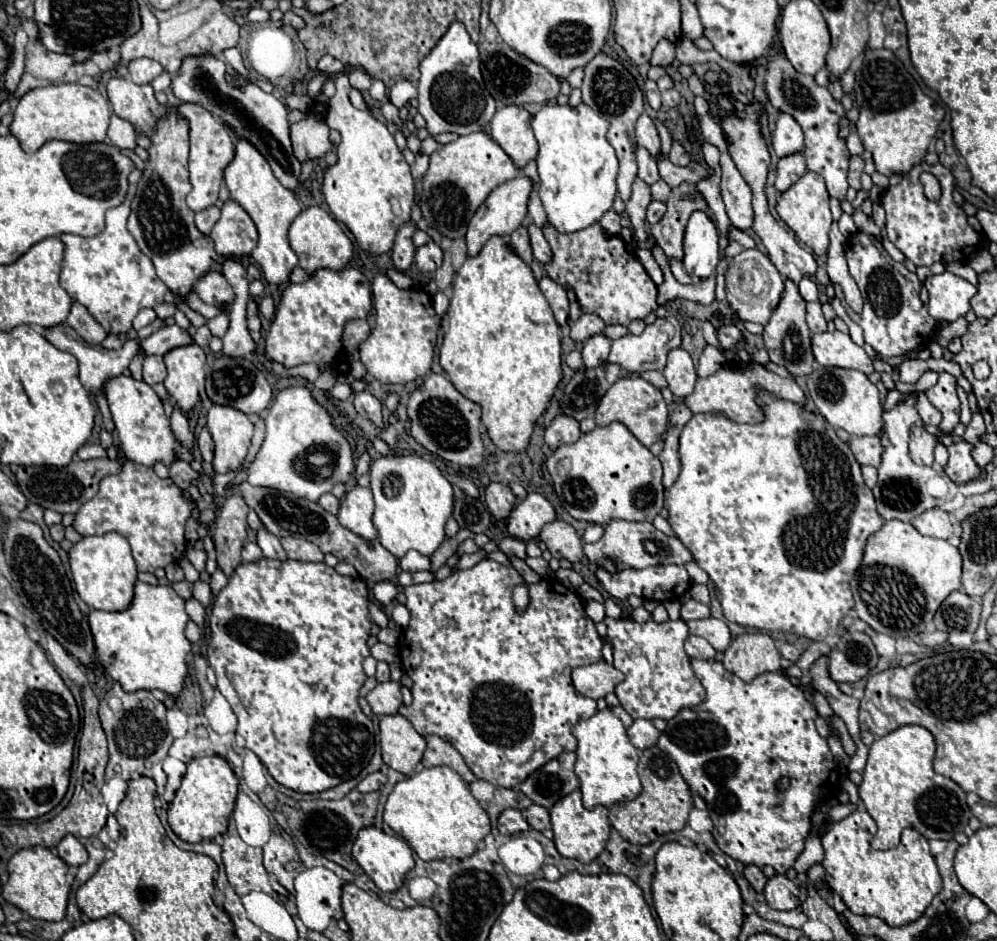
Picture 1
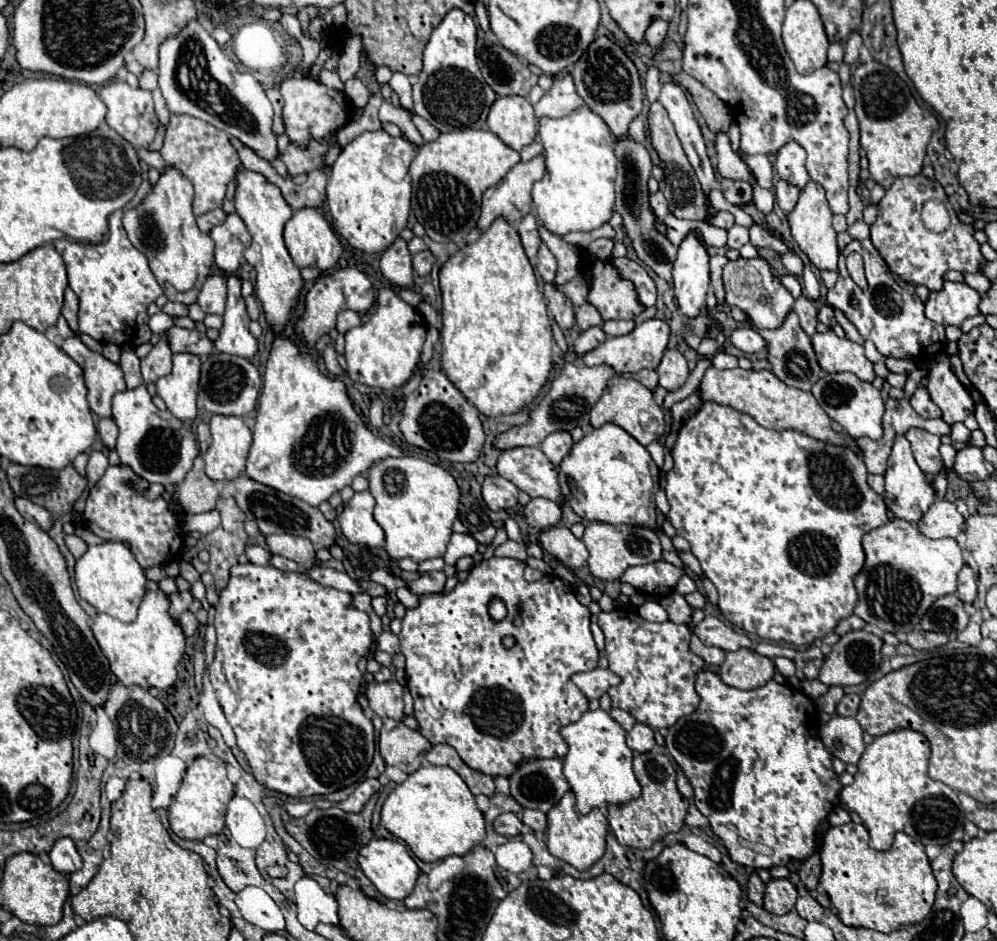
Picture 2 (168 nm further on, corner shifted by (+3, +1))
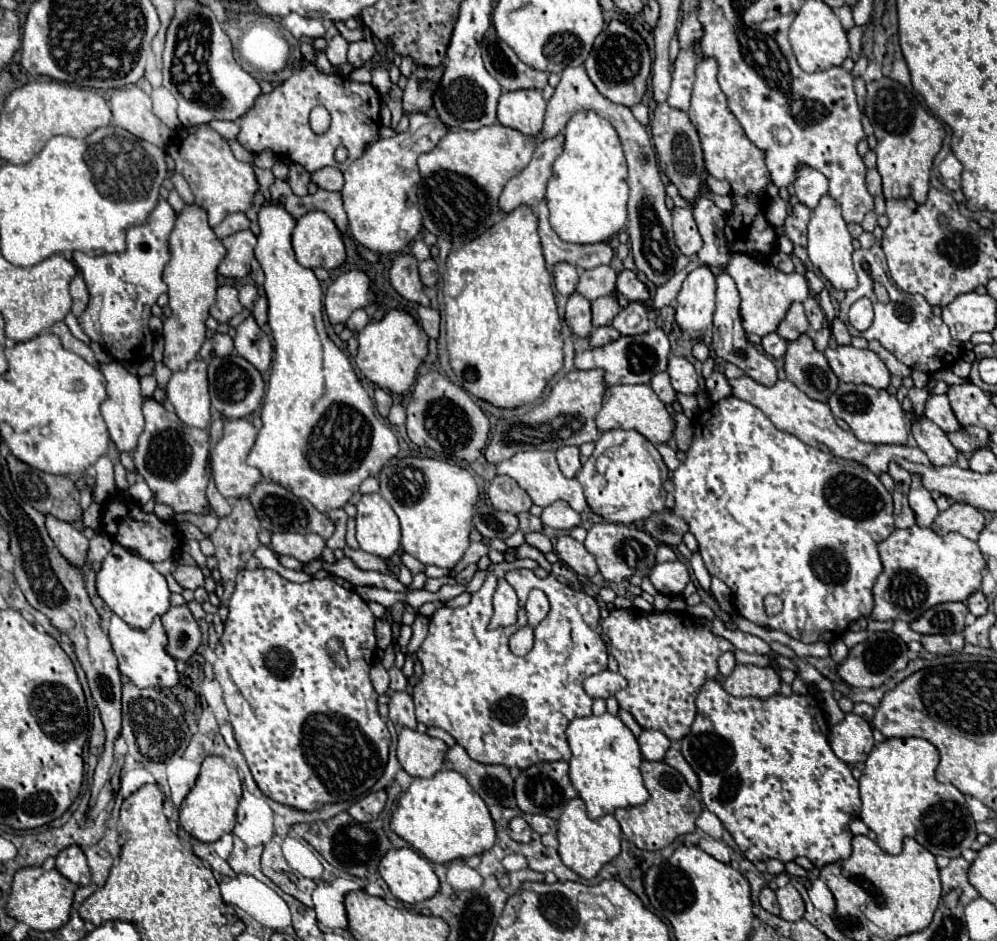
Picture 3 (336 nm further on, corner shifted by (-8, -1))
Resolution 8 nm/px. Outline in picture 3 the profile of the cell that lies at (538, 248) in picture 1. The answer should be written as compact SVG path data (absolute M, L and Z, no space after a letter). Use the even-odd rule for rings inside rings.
M560 263L554 267L554 283L560 295L572 295L576 291L578 285L578 269L568 265L568 263Z

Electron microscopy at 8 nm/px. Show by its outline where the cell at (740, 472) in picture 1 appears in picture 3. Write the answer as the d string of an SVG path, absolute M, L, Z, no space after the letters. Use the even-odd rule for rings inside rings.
M734 395L720 399L710 409L702 411L694 421L696 421L694 423L694 439L692 439L690 449L686 451L686 461L672 473L674 487L676 487L674 513L680 515L688 523L690 533L696 537L696 541L700 545L700 555L702 555L704 565L710 571L710 575L722 579L732 589L734 599L736 599L736 611L760 627L768 625L772 629L784 631L786 635L790 635L794 639L800 639L804 643L816 643L816 641L830 643L830 641L842 637L852 621L856 621L860 617L870 617L872 609L874 609L872 587L876 583L876 577L882 573L882 561L880 561L876 547L878 547L878 541L884 541L896 529L894 513L892 513L892 495L884 489L880 479L856 461L838 459L820 449L808 447L806 443L802 443L798 437L794 437L790 433L776 429L772 425L772 421L758 407L738 399ZM770 593L778 595L784 601L784 609L774 617L768 617L764 611L764 597Z

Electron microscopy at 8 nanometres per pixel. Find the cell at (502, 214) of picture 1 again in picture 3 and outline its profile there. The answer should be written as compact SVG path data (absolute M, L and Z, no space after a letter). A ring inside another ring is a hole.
M562 133L542 141L536 147L528 167L522 169L516 177L512 177L500 195L500 209L504 213L510 213L520 205L534 207L544 199L546 183L552 177L552 163L562 153L562 149L564 149Z

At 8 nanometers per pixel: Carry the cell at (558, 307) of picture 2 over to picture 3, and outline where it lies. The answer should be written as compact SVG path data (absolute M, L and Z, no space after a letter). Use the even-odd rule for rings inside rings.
M572 293L566 303L566 323L578 337L588 337L592 333L590 321L590 301L580 293Z

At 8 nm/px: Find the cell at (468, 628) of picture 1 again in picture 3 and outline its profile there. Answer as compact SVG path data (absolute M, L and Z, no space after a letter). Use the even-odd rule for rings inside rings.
M516 569L516 571L508 571L508 573L504 575L504 579L514 587L514 591L516 591L516 595L518 595L518 621L516 621L516 625L512 625L512 627L500 627L500 629L488 629L490 619L492 619L492 595L494 595L496 585L498 585L498 579L496 579L492 573L486 575L484 585L480 587L480 591L476 591L476 593L472 595L472 599L470 599L470 603L468 603L466 607L458 607L458 609L440 607L440 609L430 617L428 637L424 639L424 643L420 645L420 649L418 649L418 653L416 653L418 659L422 661L422 667L424 667L424 673L422 673L420 681L416 683L414 695L412 695L412 697L414 697L414 705L416 705L416 719L418 719L420 723L424 723L426 727L440 727L440 729L448 731L452 737L456 737L456 741L466 749L466 753L468 753L472 759L476 759L476 761L480 761L480 763L486 763L486 765L498 763L498 765L506 765L506 767L526 769L526 767L538 763L538 761L570 761L570 747L568 747L568 741L566 741L566 733L564 733L564 731L566 731L566 727L568 727L568 723L570 723L572 719L592 715L592 699L586 695L582 683L584 683L586 677L604 671L604 669L606 669L606 661L608 661L606 645L604 645L602 639L600 639L600 609L598 609L598 603L596 603L588 593L584 593L584 591L574 591L572 587L568 587L568 585L560 583L558 579L554 579L552 575L548 575L548 577L544 577L544 579L538 579L538 577L534 575L534 571ZM534 587L536 587L536 589L542 589L542 591L546 593L546 597L548 597L548 601L550 601L550 611L548 611L548 615L540 621L540 625L534 627L534 647L532 647L532 651L530 651L528 655L524 655L524 657L516 657L516 655L510 651L510 647L508 647L508 639L510 639L520 627L526 625L526 609L524 609L524 603L526 603L526 599L528 599L530 589L534 589Z

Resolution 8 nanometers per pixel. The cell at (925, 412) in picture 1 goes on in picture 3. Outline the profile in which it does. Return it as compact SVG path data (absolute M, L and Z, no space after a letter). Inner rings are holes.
M932 395L926 403L926 417L930 421L934 421L940 429L944 429L946 433L954 433L954 431L960 431L962 425L958 423L958 419L954 417L952 409L950 409L950 403L948 403L948 397L946 395Z

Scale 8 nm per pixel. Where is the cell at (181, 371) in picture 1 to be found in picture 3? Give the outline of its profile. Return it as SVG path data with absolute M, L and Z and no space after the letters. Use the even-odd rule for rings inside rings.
M196 359L184 371L176 371L168 381L168 401L178 419L188 427L208 429L210 425L210 397L206 363Z

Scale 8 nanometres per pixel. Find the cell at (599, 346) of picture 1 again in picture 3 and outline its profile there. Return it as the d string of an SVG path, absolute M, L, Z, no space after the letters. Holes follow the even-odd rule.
M604 325L604 327L596 327L590 335L590 347L602 347L610 341L616 341L620 337L620 333L612 327L612 325Z

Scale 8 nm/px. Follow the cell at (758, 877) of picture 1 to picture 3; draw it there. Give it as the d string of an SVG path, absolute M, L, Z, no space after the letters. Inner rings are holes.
M764 887L762 893L760 893L760 905L772 913L772 915L780 915L780 907L778 907L778 901L776 901L776 893L770 889L770 887Z

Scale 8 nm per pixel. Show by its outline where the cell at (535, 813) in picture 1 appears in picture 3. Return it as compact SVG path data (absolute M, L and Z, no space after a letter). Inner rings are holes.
M532 815L532 819L530 819L530 827L536 831L536 833L552 833L552 835L556 835L556 831L558 831L558 823L554 821L554 819L550 819L550 817L544 817L544 815Z

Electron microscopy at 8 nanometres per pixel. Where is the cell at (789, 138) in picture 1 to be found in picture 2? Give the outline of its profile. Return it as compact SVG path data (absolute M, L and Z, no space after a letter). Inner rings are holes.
M785 143L785 147L777 151L775 167L781 179L799 189L805 187L809 181L809 175L805 171L805 149L799 143Z

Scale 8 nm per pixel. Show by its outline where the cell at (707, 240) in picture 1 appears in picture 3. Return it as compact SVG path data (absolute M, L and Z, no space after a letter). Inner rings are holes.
M708 267L694 269L680 293L676 307L676 323L690 339L700 339L708 327L712 327L712 315L716 305L716 277Z

